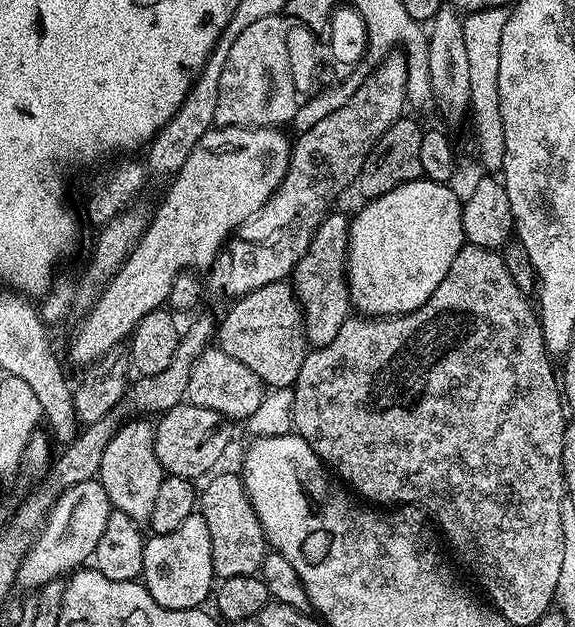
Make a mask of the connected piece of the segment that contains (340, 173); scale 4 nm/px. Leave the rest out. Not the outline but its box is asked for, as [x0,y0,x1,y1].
[209,53,408,297]

